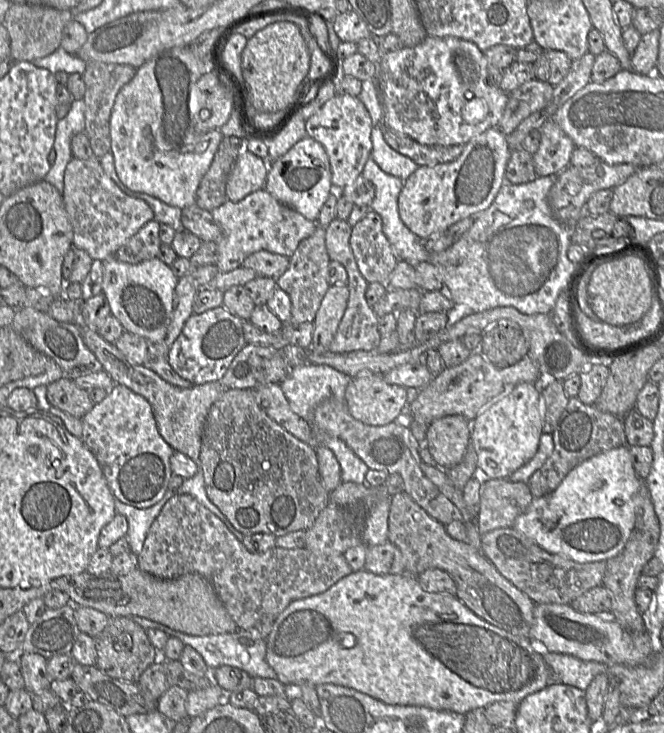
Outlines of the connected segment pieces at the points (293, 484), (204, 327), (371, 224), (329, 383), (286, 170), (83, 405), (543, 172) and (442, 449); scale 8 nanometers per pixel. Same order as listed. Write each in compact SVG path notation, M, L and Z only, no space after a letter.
M226 389L211 406L202 433L198 464L199 469L203 472L207 496L227 517L230 523L245 535L264 533L278 537L298 530L306 531L313 526L320 512L330 502L330 493L325 490L321 482L315 448L316 447L297 439L280 424L270 418L258 404L253 389Z
M224 306L192 314L169 349L169 364L180 377L194 385L220 381L233 359L246 345L243 323L242 319L232 315Z
M370 209L366 216L352 227L350 246L364 279L368 283L387 284L399 258L383 232L382 219L379 214Z
M306 363L291 368L289 376L280 383L289 405L294 413L306 421L312 421L312 416L318 404L329 398L345 401L345 390L351 377L328 365Z
M309 136L297 142L283 156L269 164L264 189L309 221L317 222L322 206L330 194L335 191L330 161L325 148Z
M67 376L47 385L47 399L50 405L80 419L94 406L88 391Z
M553 118L546 120L538 130L541 144L532 155L537 177L557 176L570 165L575 144Z
M448 415L427 426L424 445L437 467L447 470L462 461L471 443L471 422L459 415Z

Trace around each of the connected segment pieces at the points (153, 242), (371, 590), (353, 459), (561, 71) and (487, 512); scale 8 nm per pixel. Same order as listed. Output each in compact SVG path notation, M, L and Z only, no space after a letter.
M151 220L134 234L115 254L116 258L129 264L138 264L158 257L162 244L160 237L160 223Z
M361 569L340 579L321 594L295 600L280 613L266 638L266 661L276 672L277 679L291 690L300 689L305 683L335 684L355 689L383 703L391 705L424 706L434 710L446 710L466 715L471 710L485 708L498 701L521 702L552 682L551 672L537 644L531 638L513 635L500 629L473 613L456 596L424 591L417 576L407 573L376 575Z
M339 438L325 439L324 444L335 455L340 468L342 482L363 484L366 481L367 465Z
M543 50L533 63L535 78L556 86L569 72L572 61L562 51Z
M483 478L480 490L480 509L476 517L476 526L480 535L498 528L511 528L516 518L530 506L533 495L527 482L511 482L506 479Z

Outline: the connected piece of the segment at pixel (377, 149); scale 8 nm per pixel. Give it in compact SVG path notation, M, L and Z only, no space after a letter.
M382 125L373 127L371 140L373 145L371 158L385 173L405 182L418 169L418 165L413 160L395 151L387 144Z

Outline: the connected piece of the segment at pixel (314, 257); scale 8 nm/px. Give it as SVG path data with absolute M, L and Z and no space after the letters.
M317 225L314 233L302 240L289 258L287 270L276 279L277 287L284 290L291 300L291 320L295 323L313 322L329 284L330 258L326 250L325 229Z

